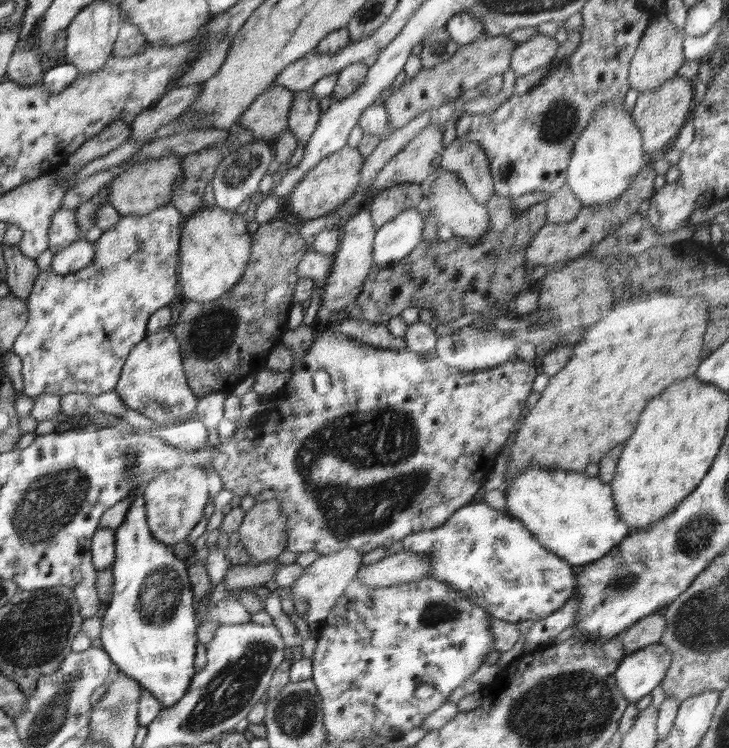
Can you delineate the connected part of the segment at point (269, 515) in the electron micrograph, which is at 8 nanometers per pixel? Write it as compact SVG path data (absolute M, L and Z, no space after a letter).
M276 499L256 503L245 512L239 528L239 543L257 564L278 558L288 544L288 517Z

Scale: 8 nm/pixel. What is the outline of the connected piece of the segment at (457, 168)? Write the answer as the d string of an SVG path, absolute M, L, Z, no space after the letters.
M456 138L442 151L439 168L456 174L478 204L485 205L492 194L497 197L490 162L477 142Z

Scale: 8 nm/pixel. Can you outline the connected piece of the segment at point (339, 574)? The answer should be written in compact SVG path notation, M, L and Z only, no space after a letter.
M346 547L346 549L330 555L321 556L314 560L310 566L304 568L304 574L290 586L293 598L304 598L308 602L305 620L310 624L310 632L316 635L317 627L330 613L337 599L343 594L347 586L356 578L356 572L362 568L362 553L358 549Z

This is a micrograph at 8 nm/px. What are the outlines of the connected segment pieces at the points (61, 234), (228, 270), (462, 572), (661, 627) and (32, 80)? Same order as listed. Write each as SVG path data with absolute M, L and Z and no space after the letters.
M61 207L50 221L48 231L48 250L53 253L64 250L66 246L74 244L85 238L85 233L80 233L76 227L75 209L66 209Z
M204 206L188 216L181 224L178 282L185 301L212 302L232 290L250 260L252 239L246 227L244 214Z
M468 503L446 519L440 526L430 530L416 531L403 539L403 550L430 555L428 577L435 581L446 581L454 590L463 593L470 601L478 603L491 617L511 623L522 620L542 620L562 608L573 596L576 572L564 558L544 548L524 525L507 514L503 514L488 503Z
M661 611L648 614L634 622L630 628L624 630L620 637L625 654L629 655L637 650L656 644L664 634L667 622Z
M31 38L16 44L16 50L7 65L5 76L16 84L28 86L28 84L36 84L36 82L43 80L45 72L42 71L39 55L34 50L34 42Z

